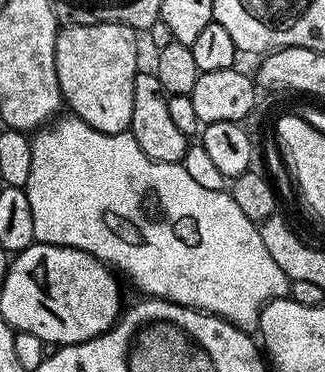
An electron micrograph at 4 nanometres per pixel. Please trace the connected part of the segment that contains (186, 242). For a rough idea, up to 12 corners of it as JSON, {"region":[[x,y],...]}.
{"region":[[72,114],[31,136],[35,241],[256,329],[289,296],[228,191]]}

